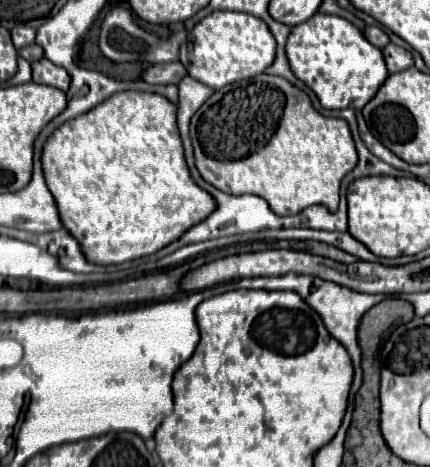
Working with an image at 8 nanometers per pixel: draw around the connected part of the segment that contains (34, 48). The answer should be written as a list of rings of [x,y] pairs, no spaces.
[[[31,44],[31,46],[23,46],[23,50],[19,50],[19,56],[29,60],[29,62],[35,62],[35,60],[41,60],[43,58],[43,48],[37,46],[37,44]]]

